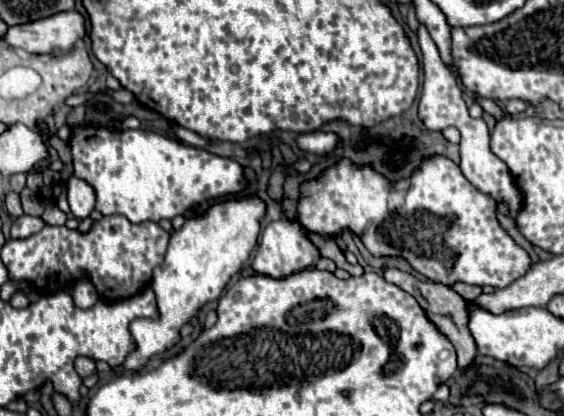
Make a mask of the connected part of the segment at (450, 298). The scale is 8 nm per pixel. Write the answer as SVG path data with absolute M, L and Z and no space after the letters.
M384 266L384 280L386 282L392 282L396 284L398 288L402 288L404 292L408 292L410 296L414 296L414 300L418 300L420 308L426 312L426 316L432 320L432 324L442 332L442 336L446 336L452 344L454 344L454 350L456 350L456 356L458 356L458 366L460 368L466 368L474 356L476 356L476 342L474 338L470 336L468 328L466 328L466 302L462 300L460 294L456 294L454 290L450 290L448 286L444 284L430 284L430 282L420 282L416 280L412 274L408 272L402 272L398 268L388 268Z

